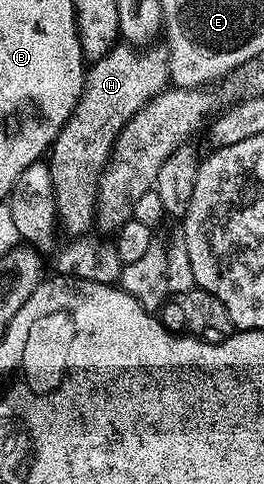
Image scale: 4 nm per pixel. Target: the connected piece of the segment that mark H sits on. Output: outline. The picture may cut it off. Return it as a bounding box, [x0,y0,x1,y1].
[48,43,170,238]

